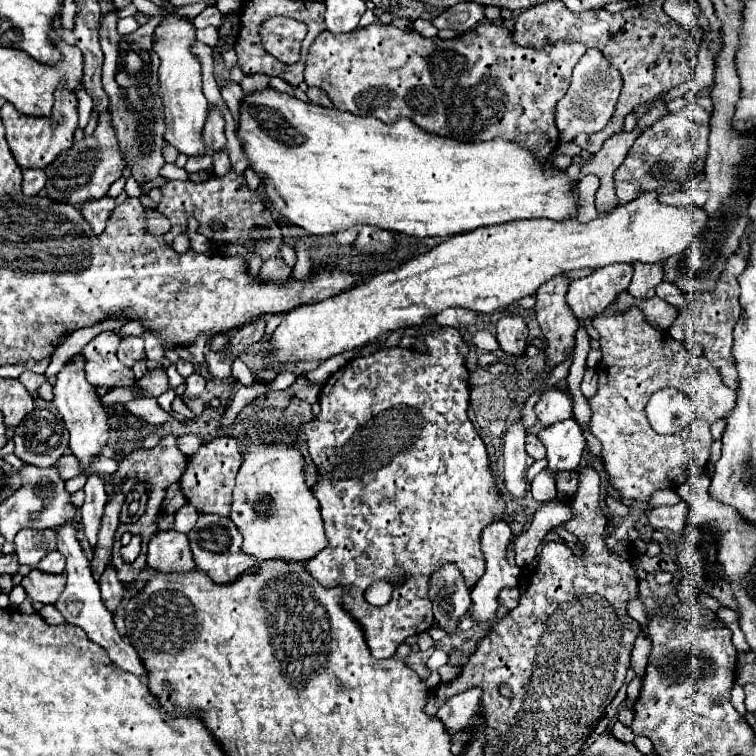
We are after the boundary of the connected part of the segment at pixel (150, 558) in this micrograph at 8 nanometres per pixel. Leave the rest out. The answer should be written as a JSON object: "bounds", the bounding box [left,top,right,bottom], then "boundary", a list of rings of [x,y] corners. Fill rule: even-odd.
{"bounds":[147,531,195,573],"boundary":[[[159,531],[151,537],[147,547],[147,565],[157,571],[185,573],[195,569],[187,535],[177,531]]]}

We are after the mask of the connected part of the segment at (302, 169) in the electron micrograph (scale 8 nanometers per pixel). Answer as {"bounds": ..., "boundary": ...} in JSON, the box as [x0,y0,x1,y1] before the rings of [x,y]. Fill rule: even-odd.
{"bounds":[237,87,579,237],"boundary":[[[273,87],[243,97],[237,135],[249,167],[265,185],[271,207],[311,235],[331,235],[355,225],[375,225],[415,237],[449,237],[515,219],[545,217],[563,221],[575,217],[577,211],[579,199],[573,193],[567,173],[555,167],[543,167],[533,159],[531,151],[513,141],[463,143],[427,133],[409,119],[387,125],[373,117],[357,117],[339,109],[313,105]]]}

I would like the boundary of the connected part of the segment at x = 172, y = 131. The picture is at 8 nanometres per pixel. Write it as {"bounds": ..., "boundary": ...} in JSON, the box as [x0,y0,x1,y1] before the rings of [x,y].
{"bounds":[153,13,209,157],"boundary":[[[169,13],[153,33],[153,51],[159,55],[159,85],[163,97],[163,117],[167,123],[165,139],[187,157],[203,155],[207,149],[201,139],[201,129],[207,119],[209,101],[203,95],[203,75],[201,75],[201,61],[191,51],[197,43],[197,29],[191,25],[193,21],[187,17],[177,17],[177,13]]]}

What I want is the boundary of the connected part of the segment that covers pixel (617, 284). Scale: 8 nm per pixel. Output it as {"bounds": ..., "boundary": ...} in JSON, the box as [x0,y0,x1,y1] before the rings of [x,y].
{"bounds":[567,263,633,321],"boundary":[[[623,263],[593,269],[581,279],[571,279],[567,303],[579,321],[593,319],[613,303],[619,291],[627,289],[631,277],[633,267]]]}

